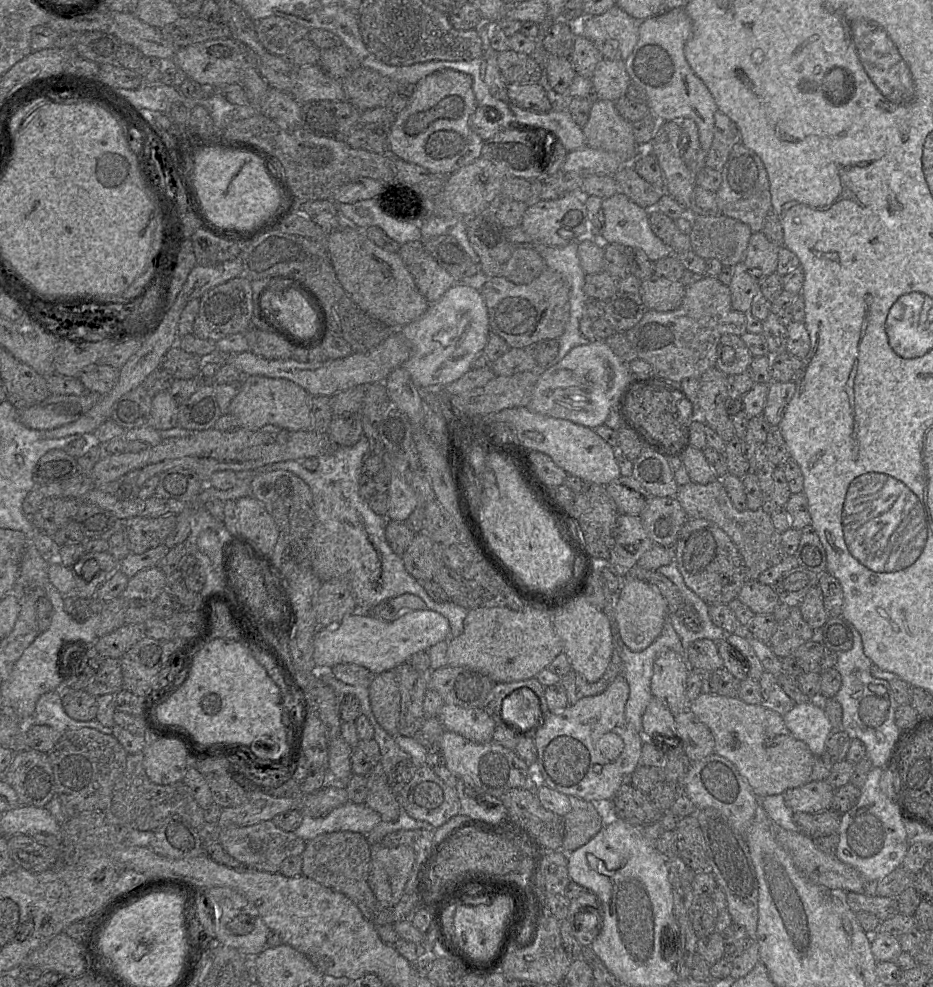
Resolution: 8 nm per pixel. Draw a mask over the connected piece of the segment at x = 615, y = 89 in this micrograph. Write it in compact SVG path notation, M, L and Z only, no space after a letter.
M603 58L591 77L593 95L615 102L626 95L631 79L625 69L625 61Z

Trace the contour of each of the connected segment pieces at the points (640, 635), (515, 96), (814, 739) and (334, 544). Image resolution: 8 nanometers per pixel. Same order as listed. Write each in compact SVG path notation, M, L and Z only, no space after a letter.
M633 574L624 578L615 602L615 619L621 639L632 652L649 647L660 636L667 617L667 602L655 586Z
M539 84L507 85L507 94L516 106L532 112L546 113L552 110L552 105L545 89Z
M822 700L796 704L783 715L783 720L793 736L806 743L814 756L825 752L832 724L822 706Z
M362 435L360 440L353 446L350 446L350 447L336 446L336 450L332 454L322 455L320 457L312 457L312 458L318 458L318 467L314 471L311 471L311 470L308 470L307 468L305 468L303 465L303 462L302 462L303 460L287 460L287 461L277 462L277 463L265 466L264 470L287 470L289 472L292 472L295 475L297 475L298 477L300 477L311 489L311 492L313 495L316 522L315 522L315 525L314 525L309 537L306 540L306 543L307 543L307 547L308 547L308 552L310 553L310 561L311 561L312 569L315 573L315 576L318 579L318 584L319 584L319 582L324 582L324 581L328 581L328 580L332 580L332 579L337 579L337 580L345 582L347 584L347 586L349 587L349 589L350 589L350 591L351 591L351 593L352 593L352 595L356 601L357 610L360 612L370 611L374 606L378 605L379 603L381 603L385 600L391 599L393 597L400 596L400 595L405 594L405 593L414 594L414 595L420 597L425 602L426 607L428 609L436 611L447 618L447 620L449 621L449 625L450 625L450 632L448 634L447 639L454 639L455 637L462 634L463 629L464 629L464 620L465 620L469 610L472 610L472 609L466 609L466 608L459 606L459 605L457 605L451 601L443 602L443 603L439 603L439 602L434 601L427 594L427 592L423 588L422 583L420 581L416 580L413 576L411 576L408 573L408 571L406 570L406 568L404 566L402 556L397 555L392 550L392 548L390 547L390 545L387 542L386 537L385 537L385 527L386 527L386 521L387 521L386 516L376 514L370 508L368 501L363 499L361 497L361 495L359 494L359 479L360 479L361 475L363 475L362 474L362 461L363 461L364 455L369 450L370 450L369 440L364 435Z

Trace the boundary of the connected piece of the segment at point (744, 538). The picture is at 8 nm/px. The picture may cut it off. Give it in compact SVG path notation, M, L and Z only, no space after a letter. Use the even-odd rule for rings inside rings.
M722 479L707 484L689 482L679 486L676 499L688 518L700 518L716 524L733 541L744 559L747 580L758 580L767 569L779 564L785 557L781 533L775 528L771 514L763 509L740 511L736 509L723 485Z

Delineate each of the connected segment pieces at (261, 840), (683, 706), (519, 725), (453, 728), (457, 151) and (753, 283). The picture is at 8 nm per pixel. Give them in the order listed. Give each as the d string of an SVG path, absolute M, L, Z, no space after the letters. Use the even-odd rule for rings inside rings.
M298 810L282 812L271 820L250 826L228 826L219 830L218 841L223 849L247 868L269 873L279 872L281 863L290 856L301 856L306 841L293 831L300 825L302 813Z
M669 650L662 652L653 665L651 691L674 716L688 710L686 686L690 667L684 656Z
M528 688L517 689L504 698L501 717L517 736L534 737L543 723L539 698Z
M444 703L437 717L447 731L457 733L474 743L493 741L496 723L482 708L462 708Z
M443 69L423 77L415 84L407 106L394 116L387 153L421 166L430 174L448 176L481 157L484 141L470 126L477 106L470 75Z
M743 261L734 266L729 289L733 307L742 313L750 313L754 300L760 295L759 279L749 273Z

